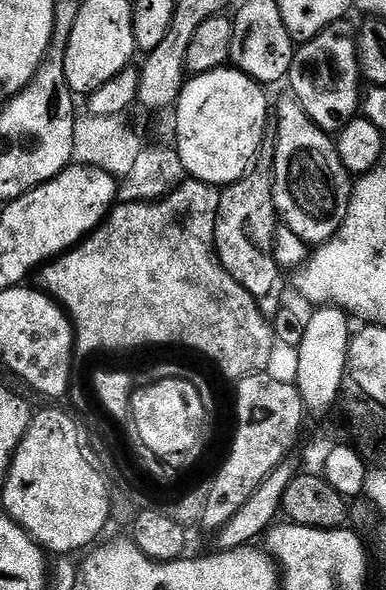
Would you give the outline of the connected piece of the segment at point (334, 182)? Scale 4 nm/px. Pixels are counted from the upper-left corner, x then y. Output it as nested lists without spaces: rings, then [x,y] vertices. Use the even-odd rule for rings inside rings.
[[[286,97],[279,104],[274,104],[273,134],[275,136],[275,165],[273,168],[273,197],[275,209],[282,226],[293,229],[297,237],[308,245],[326,243],[337,233],[337,229],[345,221],[345,213],[351,204],[353,190],[352,176],[347,174],[345,165],[341,165],[341,157],[335,148],[335,140],[326,131],[322,131],[317,124],[305,113],[298,99]]]

